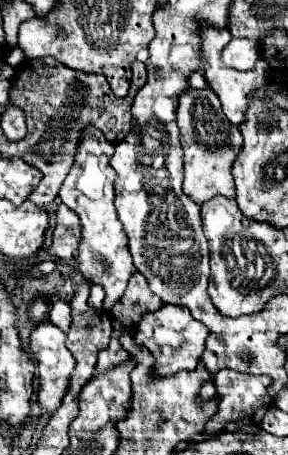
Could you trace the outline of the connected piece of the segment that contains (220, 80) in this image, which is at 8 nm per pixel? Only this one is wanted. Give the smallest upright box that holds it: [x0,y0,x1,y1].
[200,23,268,127]

